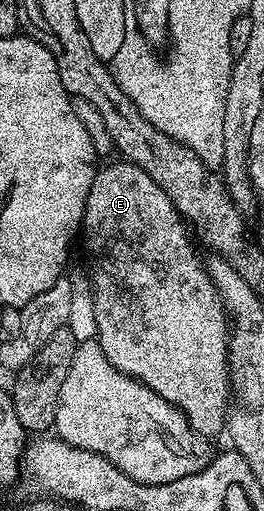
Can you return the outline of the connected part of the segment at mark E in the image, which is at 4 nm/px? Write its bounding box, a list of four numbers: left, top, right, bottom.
[80,161,231,437]

